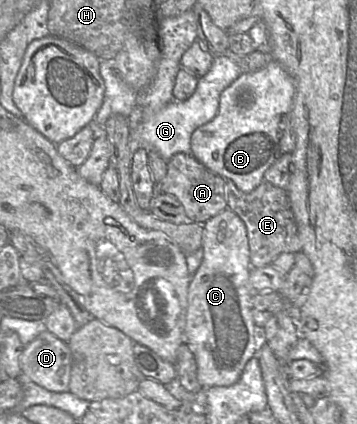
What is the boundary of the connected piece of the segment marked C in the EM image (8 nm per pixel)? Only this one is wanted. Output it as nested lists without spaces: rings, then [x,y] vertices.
[[[226,208],[202,226],[203,258],[199,268],[191,275],[189,283],[184,343],[194,354],[198,381],[204,389],[207,389],[214,386],[231,386],[236,383],[248,360],[257,355],[266,342],[266,337],[263,328],[255,325],[251,311],[253,295],[249,285],[251,263],[244,222],[235,212]]]

